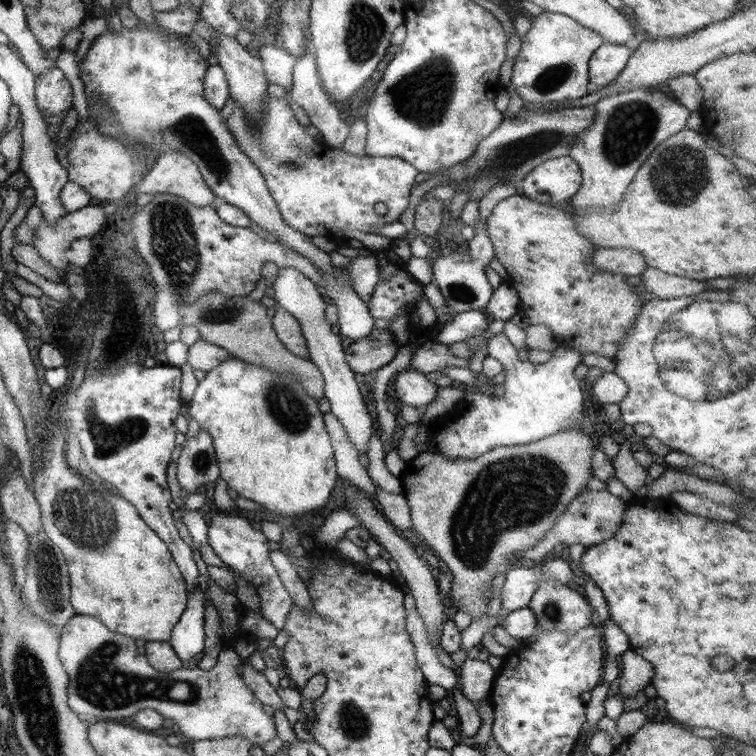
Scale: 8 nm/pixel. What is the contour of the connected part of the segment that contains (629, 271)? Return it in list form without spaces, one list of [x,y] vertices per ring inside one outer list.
[[[598,248],[592,252],[592,264],[601,269],[602,273],[611,272],[626,277],[641,275],[646,269],[645,262],[639,251],[621,248]]]

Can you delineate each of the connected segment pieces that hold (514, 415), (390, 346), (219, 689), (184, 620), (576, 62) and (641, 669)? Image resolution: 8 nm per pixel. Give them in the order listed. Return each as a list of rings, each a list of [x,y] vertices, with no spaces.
[[[490,319],[487,329],[477,336],[471,336],[463,340],[469,347],[470,360],[475,351],[480,347],[482,339],[487,340],[487,355],[501,363],[502,372],[505,372],[503,383],[503,396],[490,398],[481,393],[464,392],[462,401],[457,403],[455,408],[446,414],[436,423],[431,425],[426,438],[426,450],[429,453],[439,453],[447,459],[474,459],[489,449],[497,446],[526,445],[542,438],[569,429],[585,431],[586,420],[583,419],[583,392],[579,388],[578,379],[573,375],[573,369],[581,361],[581,354],[573,348],[559,345],[551,352],[551,357],[543,363],[530,363],[520,354],[519,351],[509,342],[509,339],[502,334],[504,322]]]
[[[373,328],[368,336],[353,341],[344,349],[345,362],[354,373],[365,375],[391,362],[398,349],[399,344],[388,330]]]
[[[89,615],[69,618],[58,640],[57,657],[67,673],[67,706],[77,714],[95,718],[125,718],[145,708],[169,718],[179,727],[179,736],[192,741],[219,740],[240,736],[253,747],[260,747],[276,737],[269,710],[236,673],[241,658],[232,644],[225,643],[215,664],[205,670],[179,668],[163,673],[151,668],[147,659],[135,651],[134,639],[109,632],[99,620]]]
[[[195,584],[195,589],[187,593],[185,611],[171,629],[168,643],[182,662],[195,657],[204,647],[203,632],[203,591]]]
[[[543,11],[533,18],[529,31],[520,41],[521,49],[511,67],[510,82],[517,96],[529,104],[528,111],[547,111],[553,102],[558,108],[563,102],[588,93],[588,61],[602,43],[597,33],[563,14]]]
[[[631,650],[621,655],[621,670],[619,669],[619,695],[621,698],[632,697],[646,684],[650,684],[654,672],[650,662]]]

